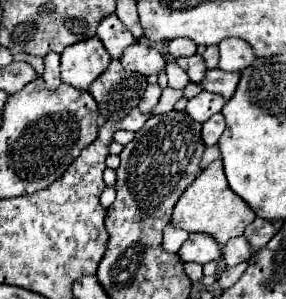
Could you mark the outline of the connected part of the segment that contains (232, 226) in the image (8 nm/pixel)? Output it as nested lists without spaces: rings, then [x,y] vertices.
[[[215,160],[201,170],[201,174],[193,180],[193,184],[181,194],[171,216],[173,226],[183,228],[187,232],[211,234],[219,244],[225,244],[233,236],[241,236],[245,226],[249,226],[253,220],[255,212],[229,188],[221,160]]]

